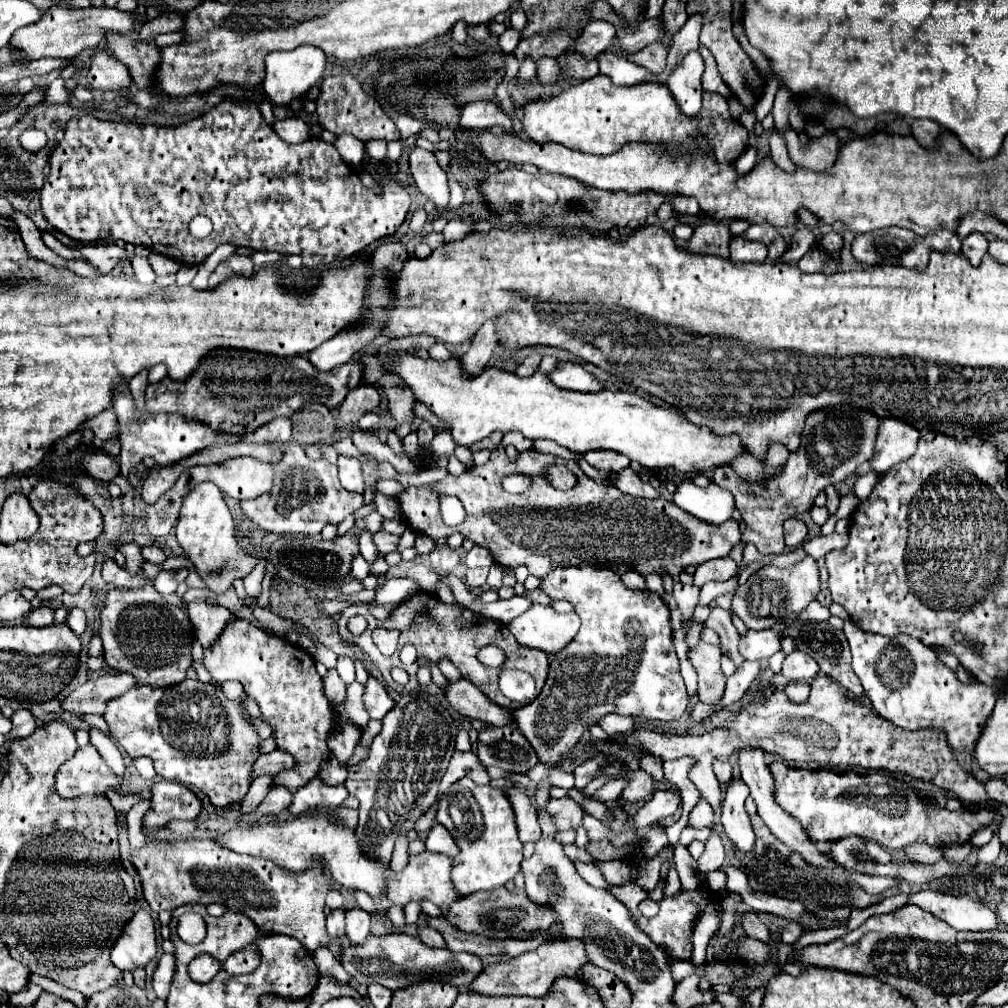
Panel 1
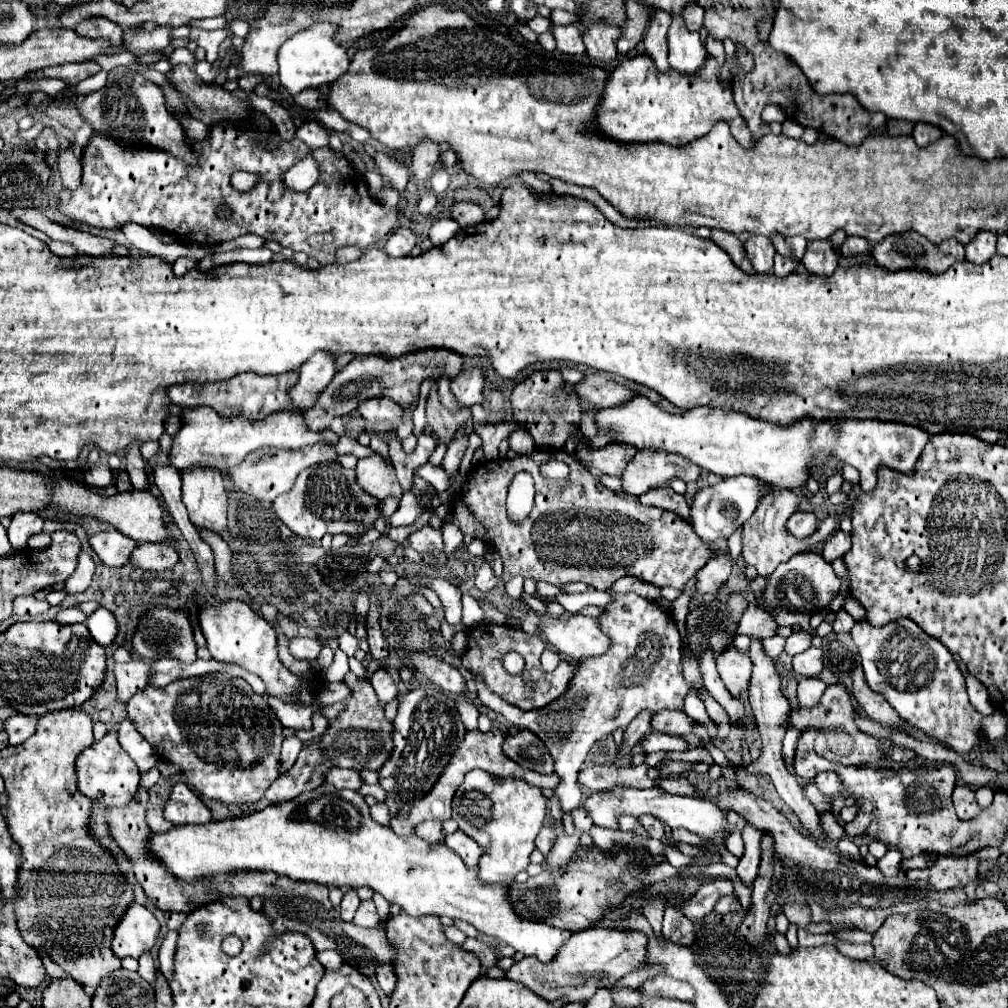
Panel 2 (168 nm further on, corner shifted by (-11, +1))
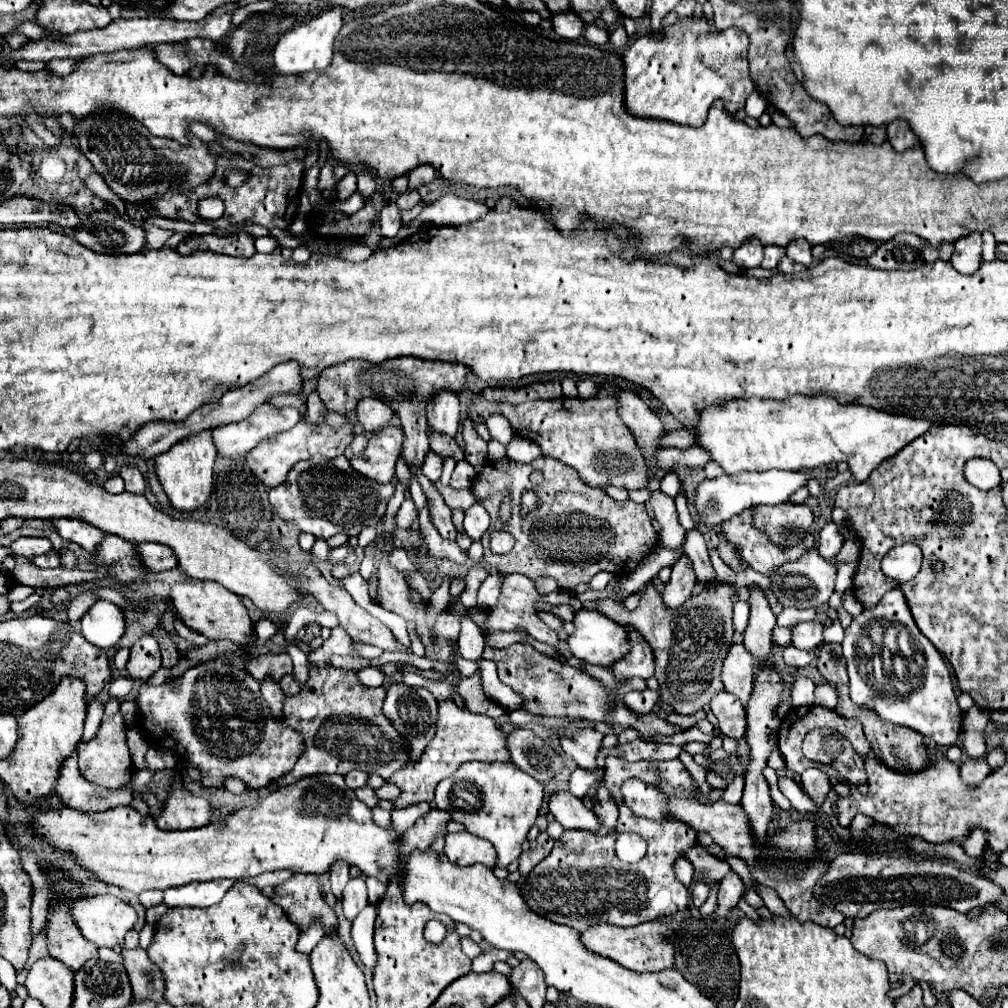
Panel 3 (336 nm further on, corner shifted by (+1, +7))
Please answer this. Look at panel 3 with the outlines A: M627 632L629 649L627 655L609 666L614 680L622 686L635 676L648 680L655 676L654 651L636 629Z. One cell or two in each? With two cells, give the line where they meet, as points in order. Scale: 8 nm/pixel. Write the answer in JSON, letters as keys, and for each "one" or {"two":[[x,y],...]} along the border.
{"A":"one"}

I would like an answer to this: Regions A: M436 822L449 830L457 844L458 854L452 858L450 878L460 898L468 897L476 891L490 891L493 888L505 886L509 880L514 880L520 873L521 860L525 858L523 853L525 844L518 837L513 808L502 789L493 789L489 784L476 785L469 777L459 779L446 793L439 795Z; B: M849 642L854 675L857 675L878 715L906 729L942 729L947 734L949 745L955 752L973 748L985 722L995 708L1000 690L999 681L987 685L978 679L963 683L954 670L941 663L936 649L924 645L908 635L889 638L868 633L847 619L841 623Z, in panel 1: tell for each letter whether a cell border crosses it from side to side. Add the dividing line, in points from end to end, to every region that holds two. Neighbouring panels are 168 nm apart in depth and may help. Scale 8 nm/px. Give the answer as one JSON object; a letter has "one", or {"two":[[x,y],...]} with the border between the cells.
{"A":"one","B":"one"}

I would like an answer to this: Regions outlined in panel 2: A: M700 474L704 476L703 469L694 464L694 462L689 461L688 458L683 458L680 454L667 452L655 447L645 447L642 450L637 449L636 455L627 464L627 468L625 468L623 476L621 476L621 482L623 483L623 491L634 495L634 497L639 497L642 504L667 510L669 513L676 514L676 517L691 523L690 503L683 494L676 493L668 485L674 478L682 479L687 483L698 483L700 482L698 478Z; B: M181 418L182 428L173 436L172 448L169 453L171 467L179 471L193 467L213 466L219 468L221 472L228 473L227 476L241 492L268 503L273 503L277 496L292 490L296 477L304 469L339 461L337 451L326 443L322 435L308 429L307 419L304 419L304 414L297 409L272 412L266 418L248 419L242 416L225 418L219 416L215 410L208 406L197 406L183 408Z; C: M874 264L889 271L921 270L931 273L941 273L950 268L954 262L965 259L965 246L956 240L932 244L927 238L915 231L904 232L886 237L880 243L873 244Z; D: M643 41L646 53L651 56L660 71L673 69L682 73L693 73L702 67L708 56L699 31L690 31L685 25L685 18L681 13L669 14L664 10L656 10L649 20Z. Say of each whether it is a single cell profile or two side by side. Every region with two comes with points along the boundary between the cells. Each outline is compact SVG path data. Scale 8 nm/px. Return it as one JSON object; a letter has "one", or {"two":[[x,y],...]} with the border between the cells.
{"A":{"two":[[667,486],[650,489],[639,497]]},"B":{"two":[[325,442],[296,448],[259,448],[227,472]]},"C":"one","D":{"two":[[671,14],[666,32],[667,62],[670,68]]}}

